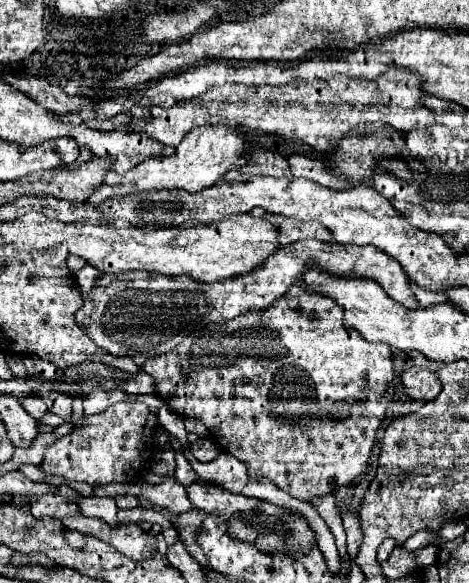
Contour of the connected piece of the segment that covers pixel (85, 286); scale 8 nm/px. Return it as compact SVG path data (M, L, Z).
M83 266L79 272L75 272L75 280L77 280L77 286L79 286L79 290L81 290L83 294L91 290L95 276L97 276L97 270L95 270L93 266Z

